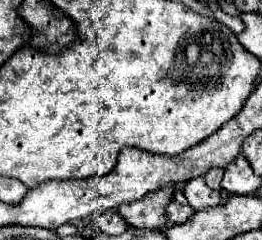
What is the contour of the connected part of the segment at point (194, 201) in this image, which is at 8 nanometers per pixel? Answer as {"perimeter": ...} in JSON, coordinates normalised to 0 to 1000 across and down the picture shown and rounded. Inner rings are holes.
{"perimeter":[[[737,742],[737,750],[721,750],[698,800],[706,800],[714,833],[721,833],[721,858],[737,858],[744,875],[844,850],[844,808],[836,808],[828,792],[805,792],[805,783],[782,767],[775,742]]]}

